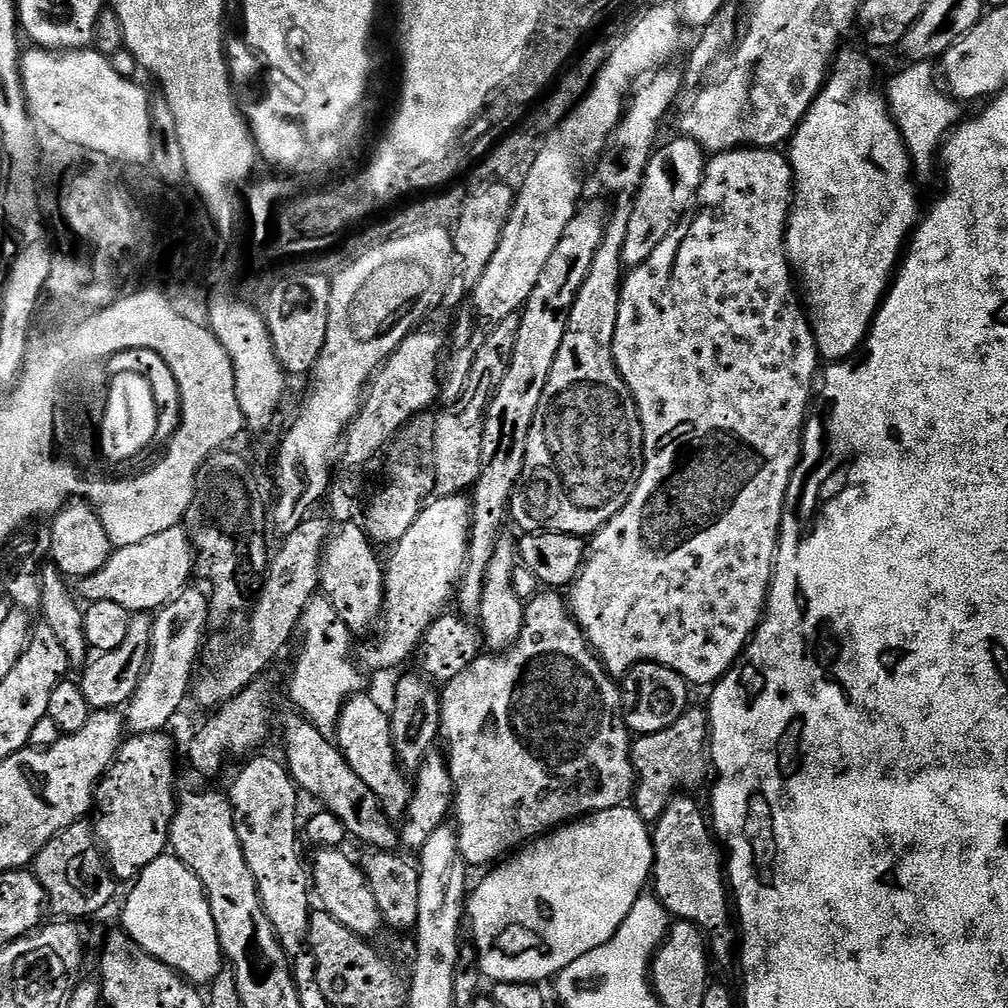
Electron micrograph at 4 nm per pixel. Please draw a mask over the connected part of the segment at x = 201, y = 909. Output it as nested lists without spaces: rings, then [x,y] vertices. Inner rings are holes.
[[[165,854],[150,862],[150,866],[146,866],[146,870],[140,873],[131,888],[132,893],[124,904],[123,931],[127,932],[144,952],[149,952],[156,960],[161,960],[189,981],[200,986],[211,985],[222,970],[222,953],[218,930],[214,926],[214,914],[198,877],[174,854]]]

